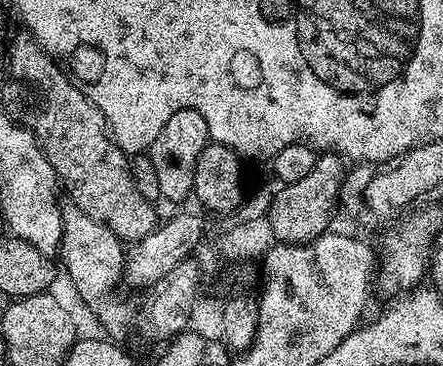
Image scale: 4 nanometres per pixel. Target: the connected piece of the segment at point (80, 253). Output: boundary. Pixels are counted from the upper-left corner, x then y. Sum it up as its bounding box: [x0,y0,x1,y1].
[58,201,134,341]

